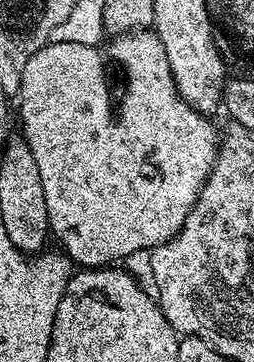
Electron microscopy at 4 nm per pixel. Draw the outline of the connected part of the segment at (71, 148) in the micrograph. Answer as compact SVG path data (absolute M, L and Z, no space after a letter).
M146 29L144 31L130 31L128 35L116 36L117 43L117 59L125 66L125 92L121 95L121 104L117 107L117 119L113 116L113 103L109 100L109 83L105 80L105 59L100 55L98 48L91 44L61 44L61 43L46 43L45 46L39 48L33 55L30 55L27 61L27 69L23 69L23 81L21 82L21 90L19 92L19 100L21 99L21 127L27 145L31 145L31 153L35 153L35 165L39 165L39 177L43 177L43 193L47 201L47 213L49 214L49 230L61 242L60 250L68 255L70 260L78 268L88 269L90 267L108 267L116 264L118 261L125 260L131 253L136 251L149 251L152 248L158 247L160 243L166 243L171 237L175 237L175 233L179 233L179 229L183 225L183 221L187 221L187 213L191 213L191 209L195 205L195 201L199 197L201 187L205 183L206 177L209 176L209 170L213 168L213 163L217 159L217 145L219 142L218 128L213 128L212 118L206 117L202 112L195 110L191 105L187 105L181 100L181 95L177 92L177 86L173 80L171 73L171 65L167 65L167 53L163 49L163 41L159 41L156 30Z

